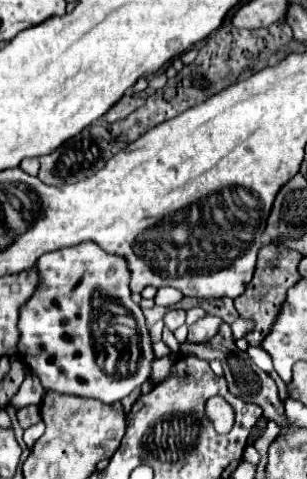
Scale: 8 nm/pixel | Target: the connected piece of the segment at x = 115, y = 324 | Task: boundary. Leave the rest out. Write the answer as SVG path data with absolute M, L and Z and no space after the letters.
M86 241L42 255L38 259L38 271L42 275L42 287L22 307L18 347L24 365L40 377L44 389L114 403L140 387L150 377L154 355L142 309L132 301L128 287L128 263L118 255L102 251L98 243Z

